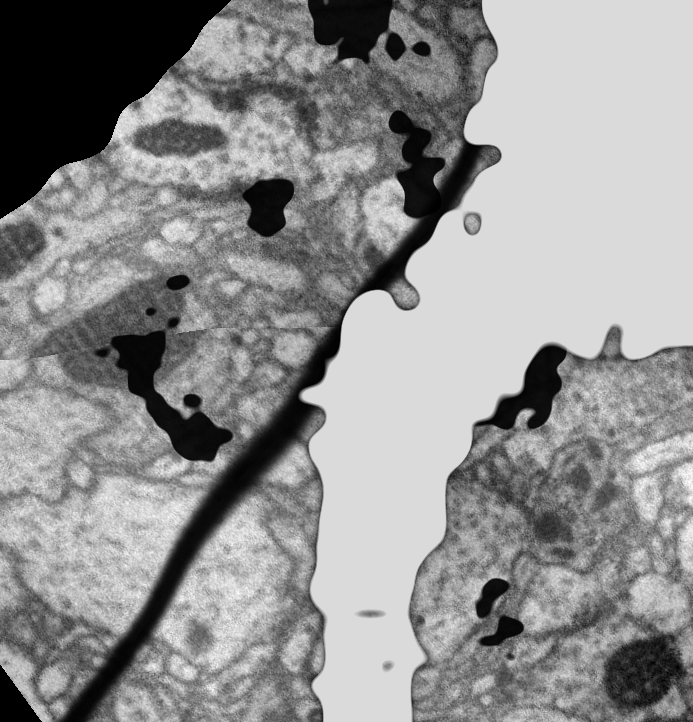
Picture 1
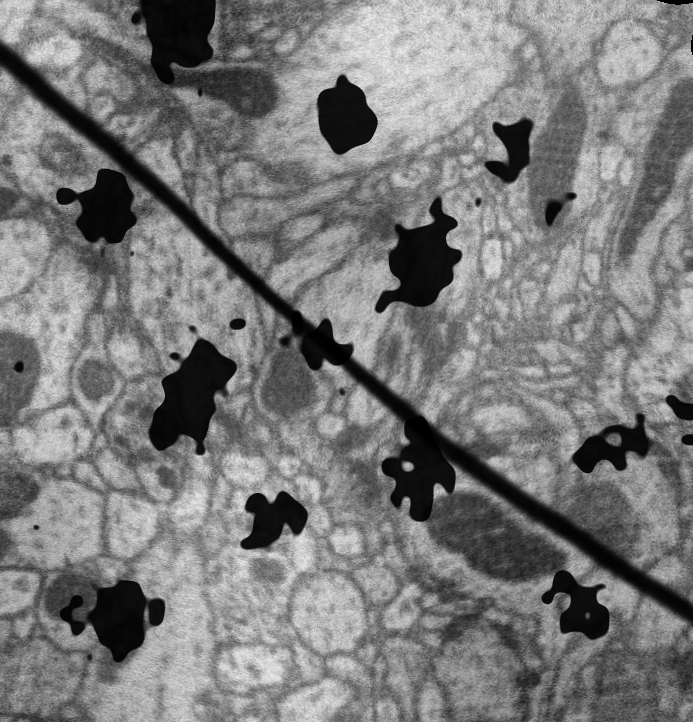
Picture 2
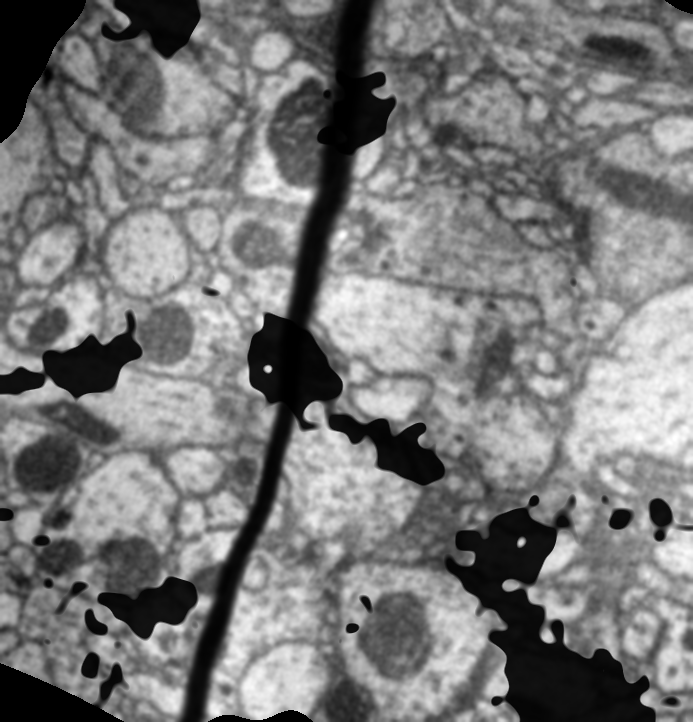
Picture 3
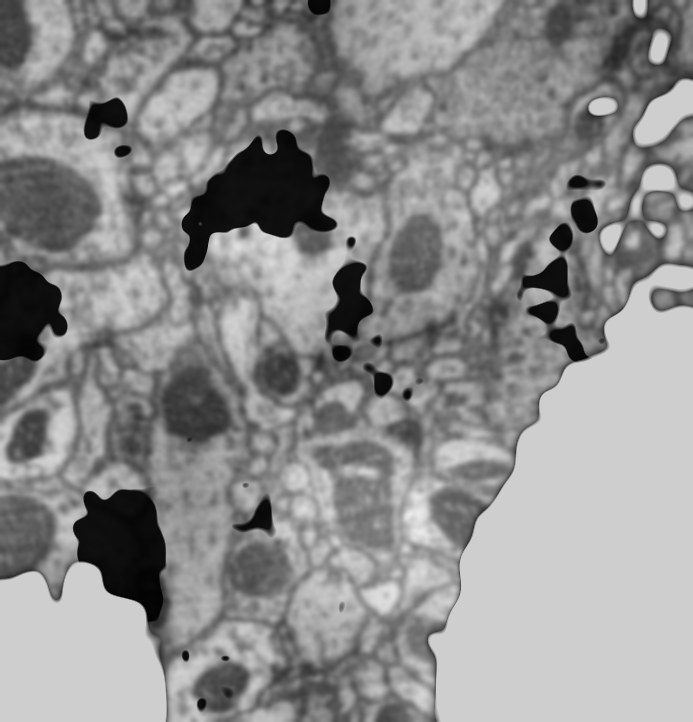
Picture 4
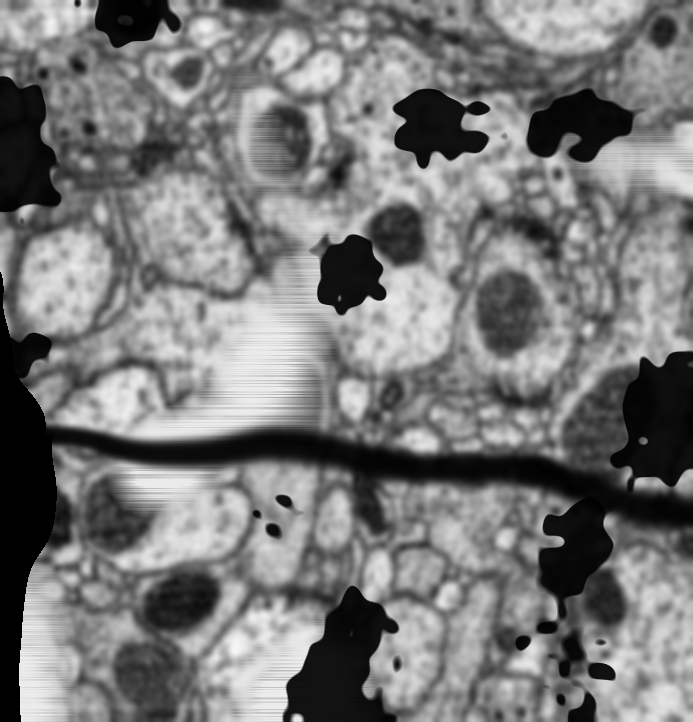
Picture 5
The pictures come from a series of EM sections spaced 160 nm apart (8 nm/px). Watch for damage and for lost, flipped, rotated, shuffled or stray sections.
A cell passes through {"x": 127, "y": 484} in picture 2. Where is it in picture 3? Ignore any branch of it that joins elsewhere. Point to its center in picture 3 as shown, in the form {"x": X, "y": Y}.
{"x": 225, "y": 509}

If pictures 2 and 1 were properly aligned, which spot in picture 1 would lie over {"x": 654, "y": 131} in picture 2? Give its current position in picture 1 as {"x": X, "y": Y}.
{"x": 2, "y": 281}

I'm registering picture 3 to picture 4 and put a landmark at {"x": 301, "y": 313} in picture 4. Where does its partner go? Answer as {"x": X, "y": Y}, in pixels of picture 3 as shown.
{"x": 371, "y": 341}

